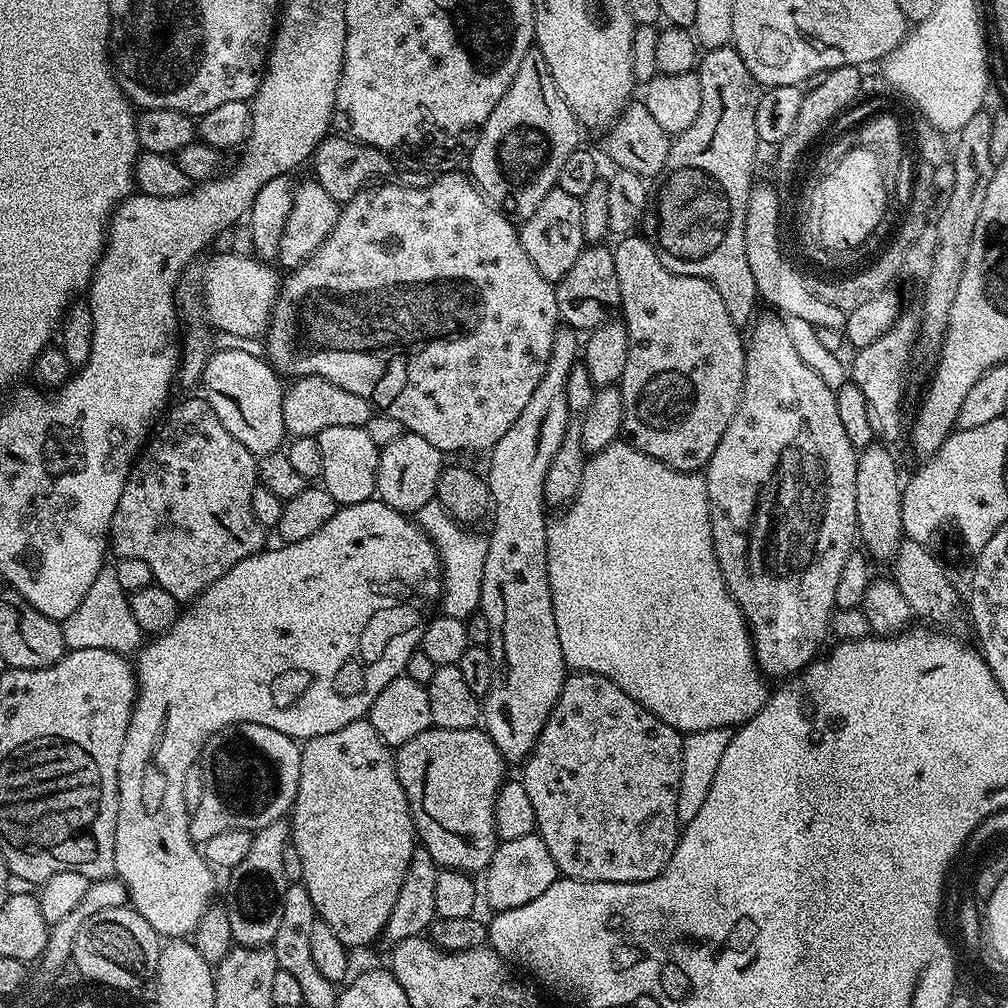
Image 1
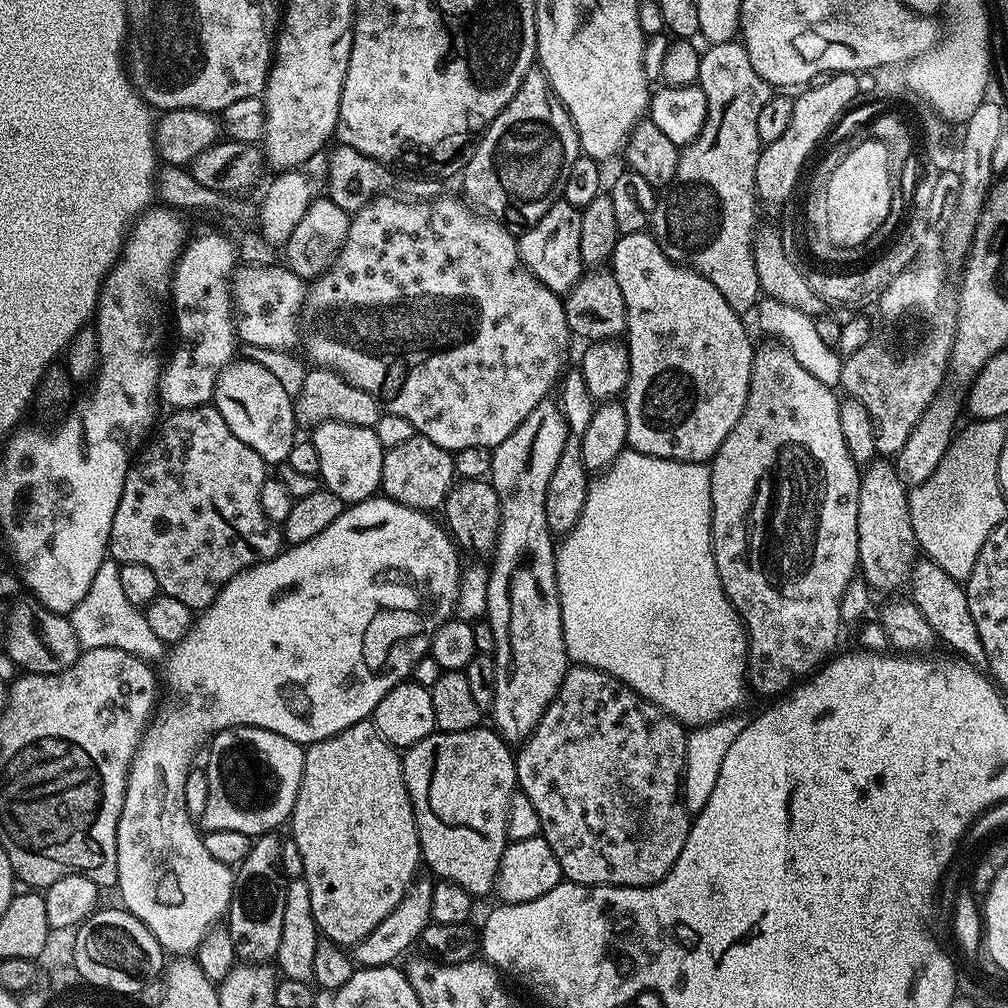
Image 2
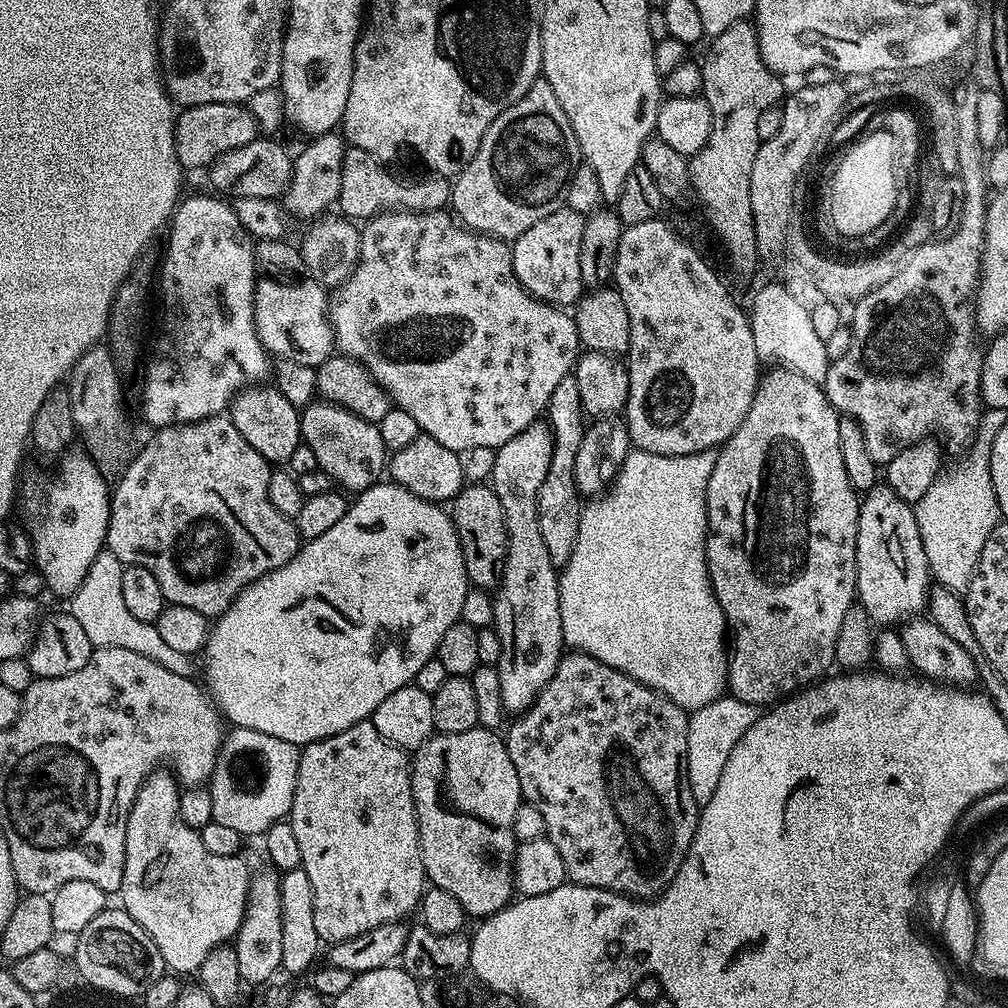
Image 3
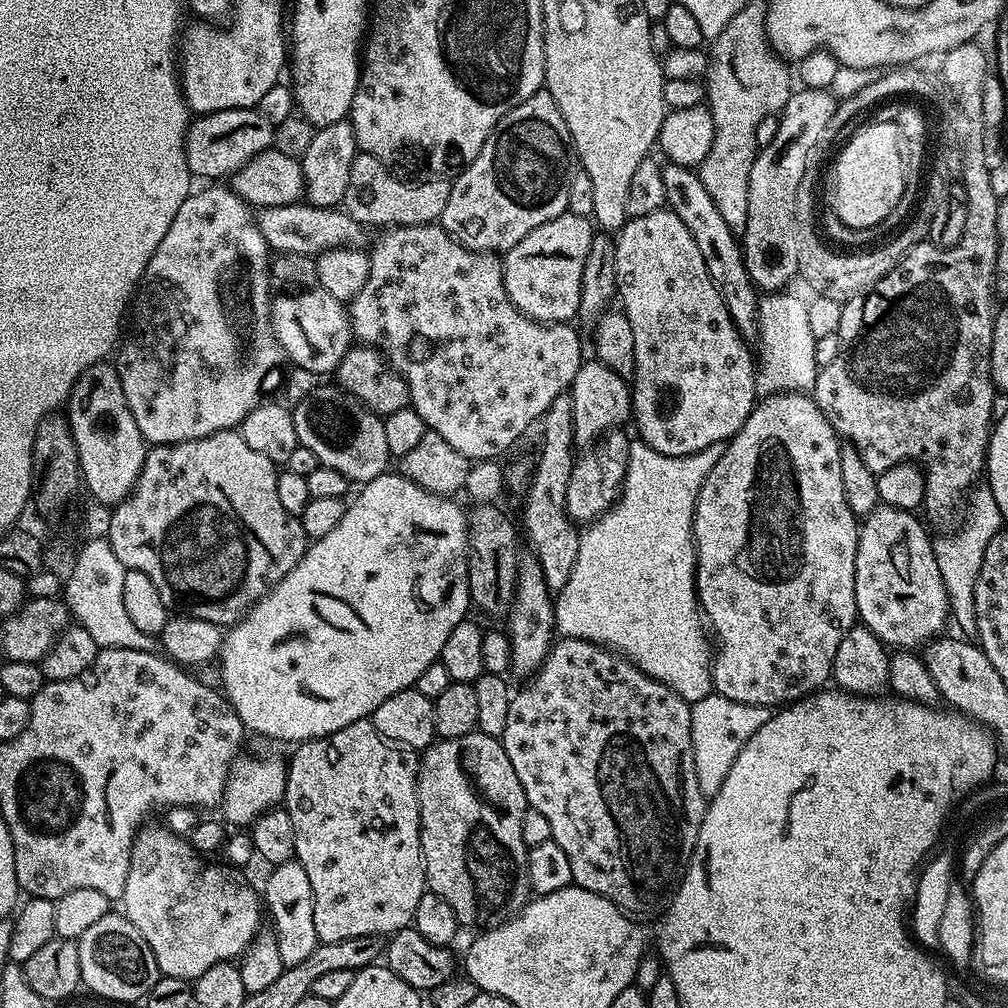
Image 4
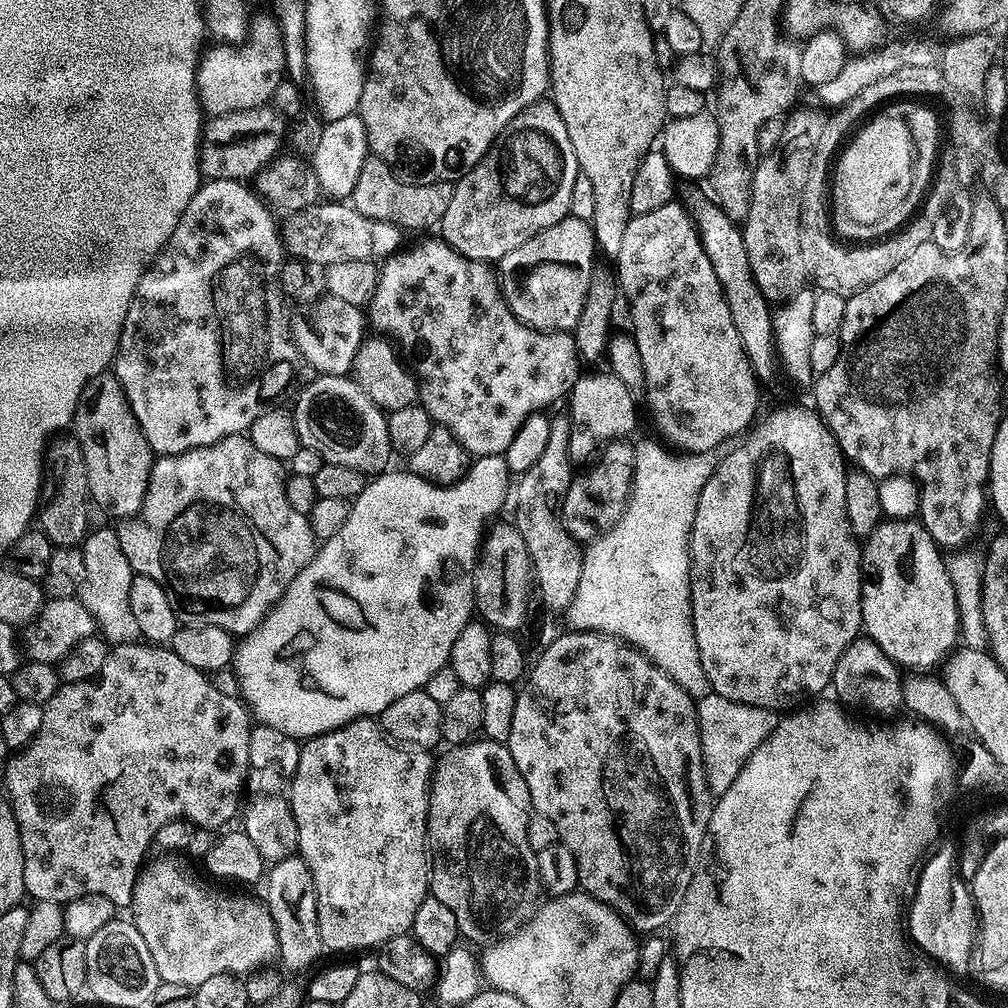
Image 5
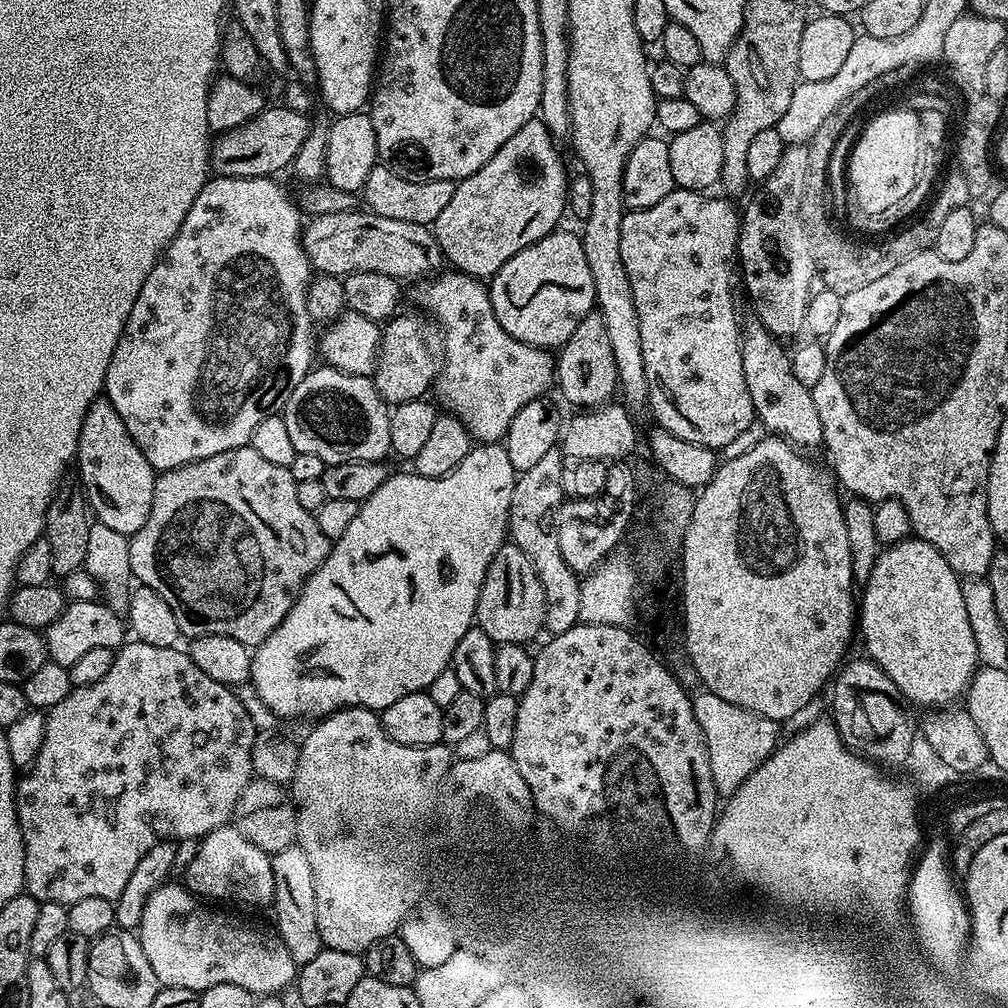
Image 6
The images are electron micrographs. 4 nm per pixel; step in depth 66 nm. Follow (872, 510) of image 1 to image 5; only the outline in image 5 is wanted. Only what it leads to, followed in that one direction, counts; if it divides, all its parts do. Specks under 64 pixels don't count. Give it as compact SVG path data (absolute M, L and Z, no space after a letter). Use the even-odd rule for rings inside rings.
M919 519L885 521L877 524L876 529L866 538L862 546L862 579L860 582L860 601L862 602L862 628L867 639L880 647L882 654L886 654L901 669L907 670L932 670L935 664L943 665L949 659L950 653L957 647L960 637L960 624L958 614L958 604L955 602L954 588L951 586L950 574L948 573L948 563L945 553L939 544L930 538L930 534L920 523Z

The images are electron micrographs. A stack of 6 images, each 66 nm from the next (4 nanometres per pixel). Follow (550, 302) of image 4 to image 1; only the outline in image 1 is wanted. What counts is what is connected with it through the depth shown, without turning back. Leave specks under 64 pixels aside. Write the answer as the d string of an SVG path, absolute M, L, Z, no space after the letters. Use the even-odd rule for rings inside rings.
M557 186L550 194L546 194L546 198L542 198L542 206L538 206L538 210L534 210L534 214L523 221L524 228L522 224L519 229L520 241L542 278L559 282L585 249L586 241L582 234L583 205L581 197L566 194L566 190Z

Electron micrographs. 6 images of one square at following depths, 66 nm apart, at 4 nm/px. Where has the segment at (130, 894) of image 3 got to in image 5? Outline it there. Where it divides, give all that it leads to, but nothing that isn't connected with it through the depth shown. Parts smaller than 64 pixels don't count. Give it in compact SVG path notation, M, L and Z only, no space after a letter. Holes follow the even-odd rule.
M158 860L150 866L148 864L141 871L136 881L136 890L132 894L130 919L150 949L150 958L154 958L157 977L163 982L177 983L191 990L195 990L209 978L214 978L216 974L229 972L232 976L244 978L249 974L259 973L267 969L267 964L280 955L274 918L270 918L270 910L263 899L231 896L228 892L207 888L168 860Z

